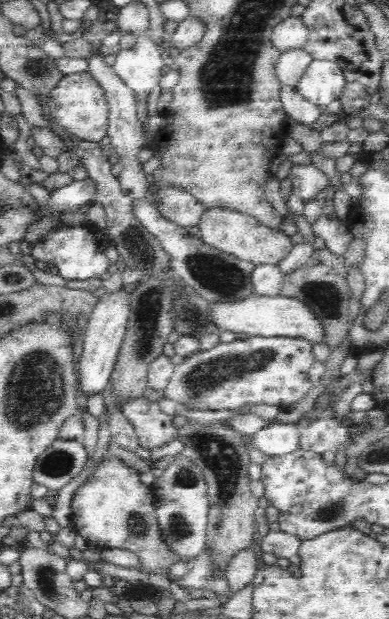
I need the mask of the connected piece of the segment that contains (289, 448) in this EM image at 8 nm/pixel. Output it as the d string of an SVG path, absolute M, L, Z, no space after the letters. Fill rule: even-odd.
M272 423L252 435L249 448L264 453L267 457L284 456L300 447L300 429L297 424Z

